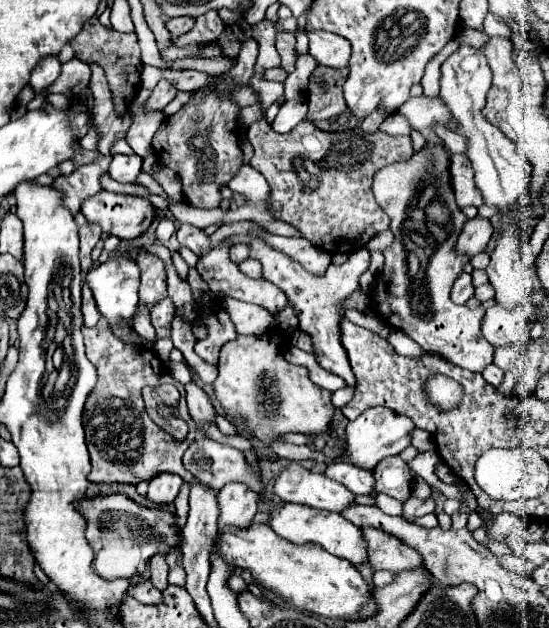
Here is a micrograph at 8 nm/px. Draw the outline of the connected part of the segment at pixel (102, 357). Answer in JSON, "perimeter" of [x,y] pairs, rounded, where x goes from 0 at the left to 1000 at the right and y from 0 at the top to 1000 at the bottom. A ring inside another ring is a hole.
{"perimeter":[[[186,508],[186,514],[179,514],[168,524],[149,521],[149,533],[157,565],[179,588],[179,613],[164,626],[153,654],[153,686],[168,734],[168,750],[160,763],[175,769],[211,766],[248,772],[259,763],[277,763],[281,756],[302,750],[321,753],[335,766],[353,772],[357,763],[346,763],[346,750],[332,744],[332,725],[346,702],[321,702],[313,693],[291,683],[270,664],[255,629],[259,616],[266,613],[313,610],[324,616],[328,610],[306,594],[306,588],[277,556],[226,546],[215,537],[208,537],[193,508]]]}

